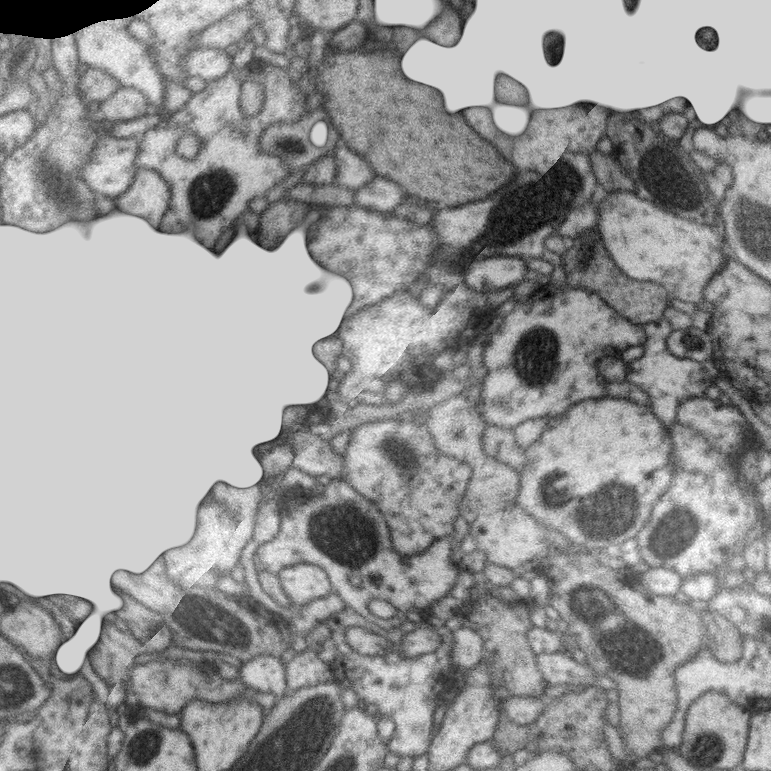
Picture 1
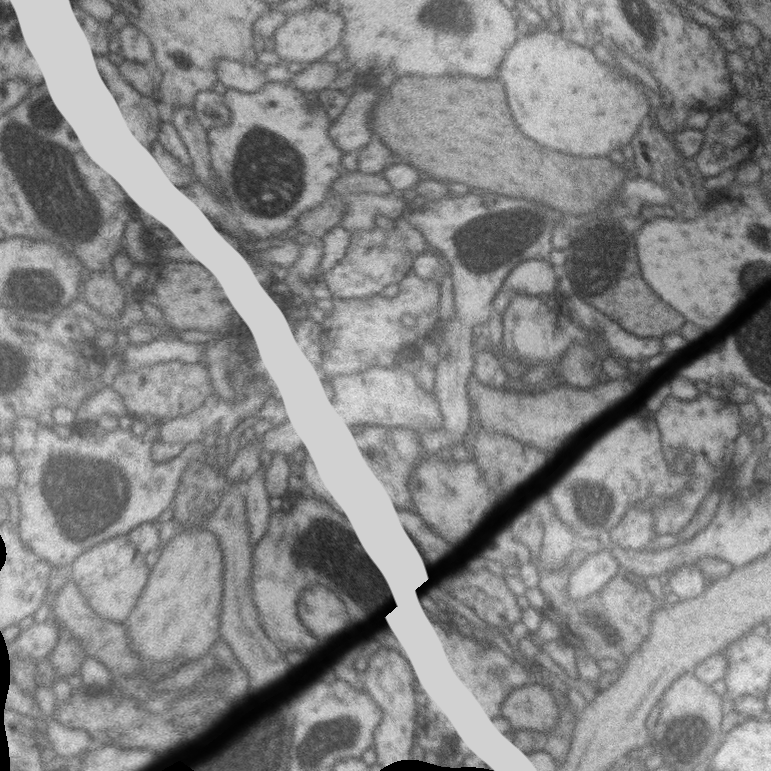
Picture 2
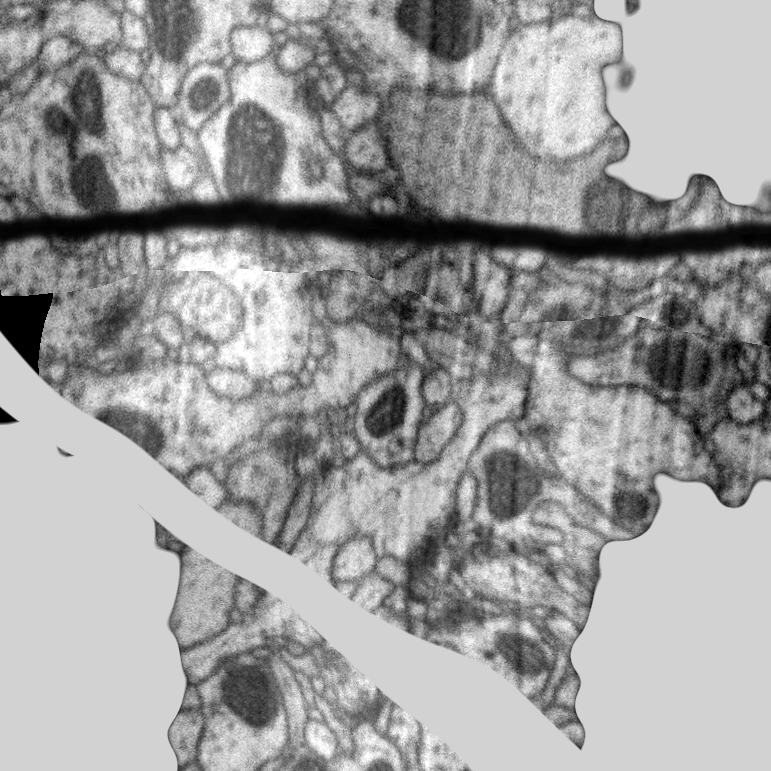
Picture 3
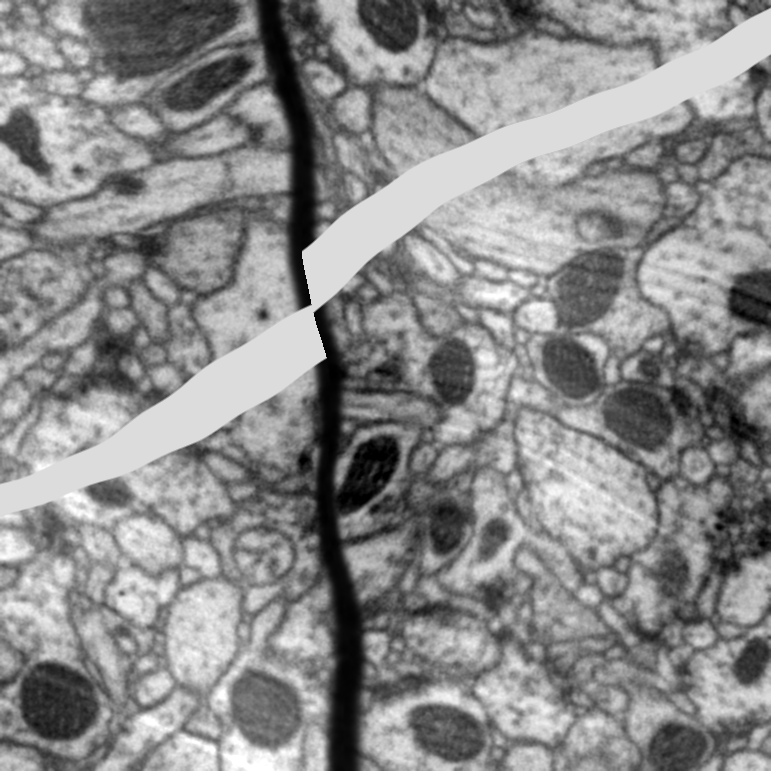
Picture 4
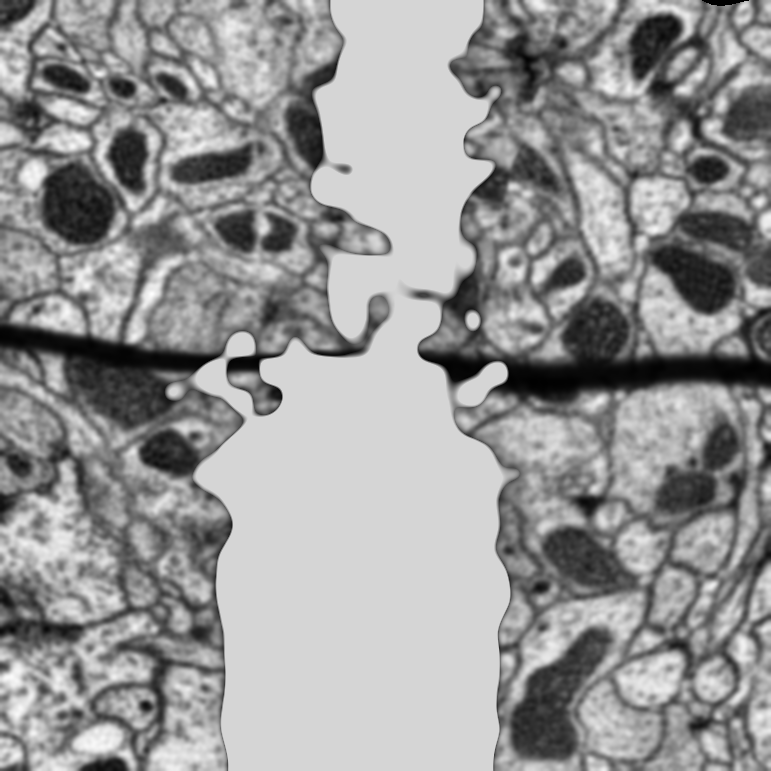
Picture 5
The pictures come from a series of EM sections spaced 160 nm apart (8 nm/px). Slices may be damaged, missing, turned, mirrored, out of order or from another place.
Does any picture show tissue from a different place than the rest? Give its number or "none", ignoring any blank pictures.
5

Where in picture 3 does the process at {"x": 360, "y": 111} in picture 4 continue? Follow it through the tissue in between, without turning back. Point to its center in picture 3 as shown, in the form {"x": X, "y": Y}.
{"x": 364, "y": 150}

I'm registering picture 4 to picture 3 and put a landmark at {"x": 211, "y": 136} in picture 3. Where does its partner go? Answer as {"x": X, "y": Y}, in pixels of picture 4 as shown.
{"x": 224, "y": 109}

